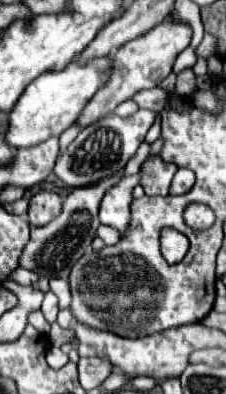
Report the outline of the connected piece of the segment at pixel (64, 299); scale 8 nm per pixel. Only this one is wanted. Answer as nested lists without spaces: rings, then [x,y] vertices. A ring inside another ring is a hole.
[[[50,279],[50,289],[54,291],[54,295],[58,297],[58,307],[66,309],[70,305],[70,287],[66,279]]]

